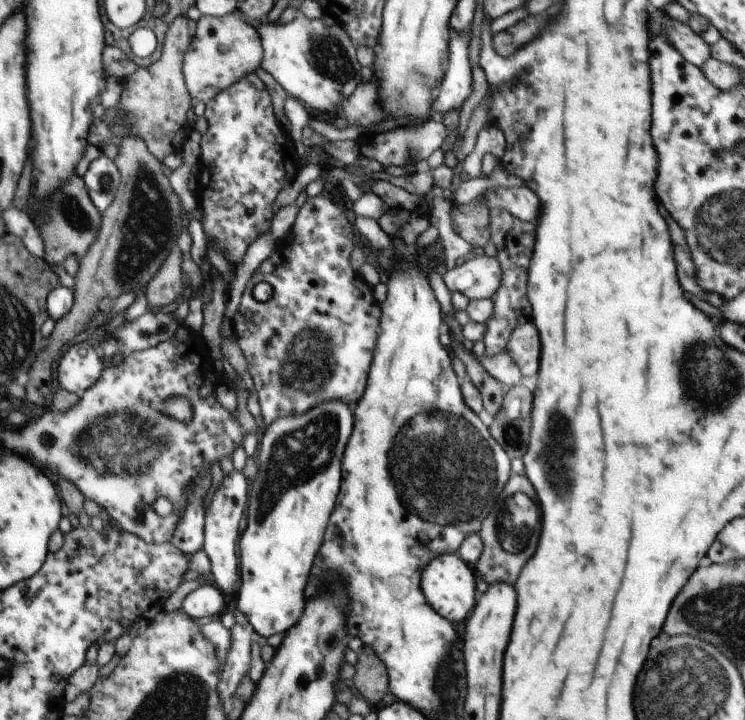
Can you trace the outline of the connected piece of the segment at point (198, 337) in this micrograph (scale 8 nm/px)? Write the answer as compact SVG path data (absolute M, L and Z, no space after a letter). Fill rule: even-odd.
M188 328L188 336L183 342L173 337L151 348L124 354L123 361L118 363L118 366L112 366L104 370L103 377L101 377L95 385L90 386L90 388L84 392L84 395L80 397L78 404L74 404L70 410L66 410L66 412L53 412L47 408L41 416L29 420L24 424L24 428L28 430L28 432L26 432L26 438L28 438L28 442L32 444L32 448L22 448L24 444L16 444L16 446L20 446L20 450L28 450L28 454L32 454L32 460L36 462L36 466L44 466L58 479L72 482L72 484L82 492L84 499L90 498L90 500L94 500L102 510L104 509L108 512L112 521L118 524L124 532L136 534L138 538L144 539L144 542L148 544L162 545L164 542L170 542L172 540L172 534L175 533L176 526L179 525L180 516L184 514L184 508L188 506L188 488L192 486L194 478L198 478L198 476L204 474L204 472L210 472L212 464L216 461L220 461L223 457L232 457L236 448L242 446L246 434L238 421L236 412L226 410L226 408L217 401L216 386L219 375L213 366L214 361L212 356L206 352L201 332L196 332L192 330L192 328ZM170 398L186 398L186 400L190 402L190 406L192 406L192 420L190 420L190 422L180 422L180 420L175 420L162 413L163 403ZM157 498L166 498L166 500L169 500L172 503L174 512L169 516L164 516L164 518L158 516L158 514L154 512L154 508L151 507Z

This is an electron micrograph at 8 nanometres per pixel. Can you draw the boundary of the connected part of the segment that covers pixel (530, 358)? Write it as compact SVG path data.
M534 322L518 324L512 330L505 352L516 362L522 376L528 378L538 376L540 338L538 338L538 330L536 330Z

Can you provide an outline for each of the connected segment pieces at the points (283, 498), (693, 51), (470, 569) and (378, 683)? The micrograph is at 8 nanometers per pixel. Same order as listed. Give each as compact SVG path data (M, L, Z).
M326 402L324 406L312 406L300 416L282 416L262 432L258 448L260 467L248 500L248 526L239 539L240 566L236 589L236 610L246 616L260 637L268 639L273 634L284 634L298 622L304 610L306 580L324 542L328 518L336 506L336 496L340 492L340 460L352 434L352 422L352 412L346 404Z
M650 9L648 30L666 36L678 53L690 64L702 68L702 64L712 57L710 46L690 26L673 20L662 9Z
M449 553L436 556L424 568L420 588L422 588L426 602L432 606L432 609L440 614L440 617L453 623L468 619L468 614L476 605L478 598L477 583L478 576L474 572L474 567L464 563L457 553Z
M364 646L358 654L358 664L352 681L364 700L370 704L382 701L384 694L389 692L386 666L368 646Z

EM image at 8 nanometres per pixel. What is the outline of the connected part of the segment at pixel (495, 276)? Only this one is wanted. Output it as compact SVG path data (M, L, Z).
M478 256L453 270L442 271L444 283L450 293L460 292L469 300L492 299L500 288L502 270L496 258Z

